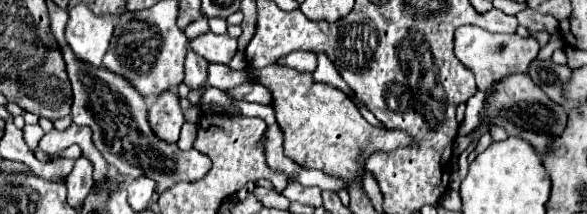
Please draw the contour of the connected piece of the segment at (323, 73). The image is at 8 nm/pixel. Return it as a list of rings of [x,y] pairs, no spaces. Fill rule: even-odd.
[[[324,53],[318,55],[318,69],[314,71],[314,81],[324,81],[324,83],[328,83],[328,85],[334,85],[334,87],[342,89],[342,91],[348,93],[348,95],[352,93],[350,87],[346,85],[346,81],[336,73],[334,65],[328,61],[328,57],[326,57]]]

